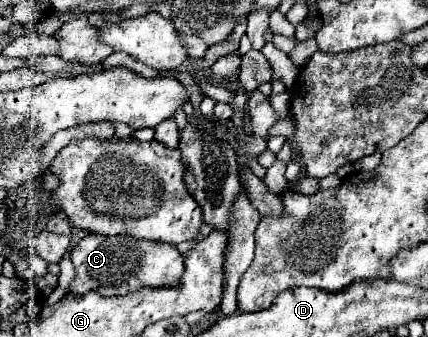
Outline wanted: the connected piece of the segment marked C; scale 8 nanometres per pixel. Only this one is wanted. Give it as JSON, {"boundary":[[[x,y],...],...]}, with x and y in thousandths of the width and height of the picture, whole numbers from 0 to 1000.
{"boundary":[[[199,697],[171,739],[166,774],[175,828],[161,846],[166,869],[227,864],[245,881],[292,875],[329,852],[395,852],[418,840],[428,816],[428,757],[395,721],[343,715],[306,697]]]}

